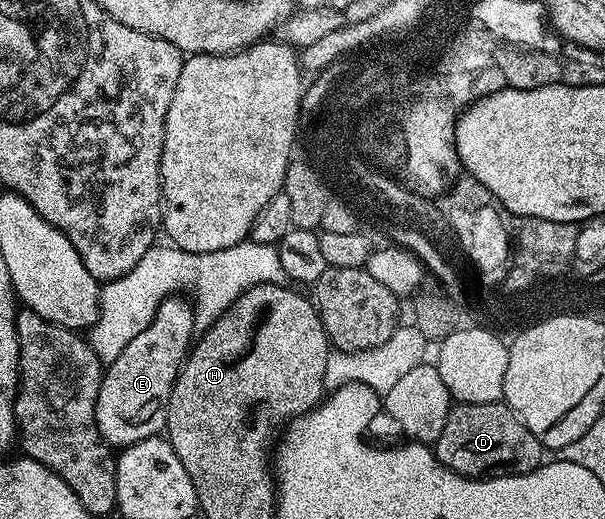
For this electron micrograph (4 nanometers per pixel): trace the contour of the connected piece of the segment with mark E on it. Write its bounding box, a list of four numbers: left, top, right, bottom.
[96,296,194,448]

